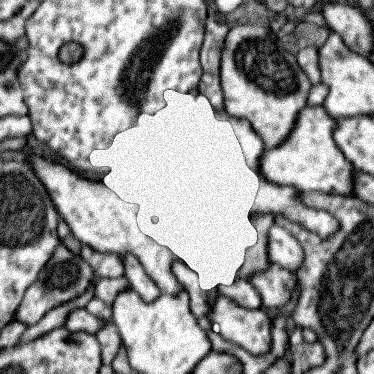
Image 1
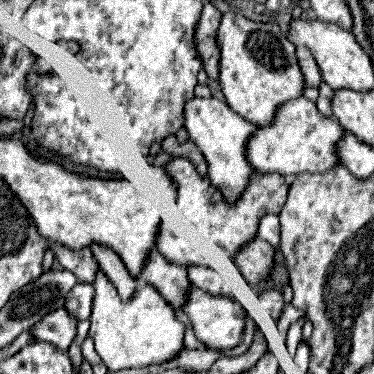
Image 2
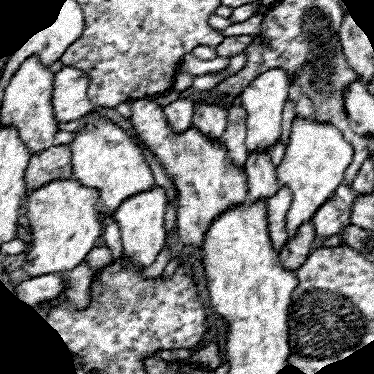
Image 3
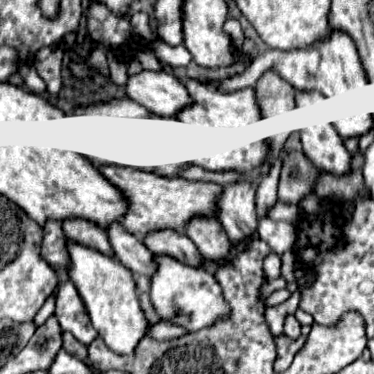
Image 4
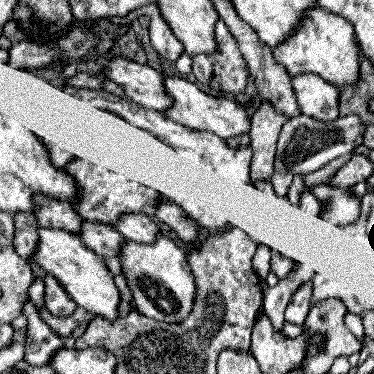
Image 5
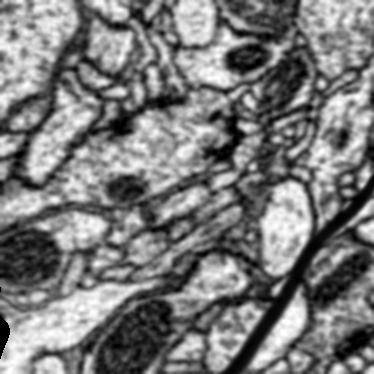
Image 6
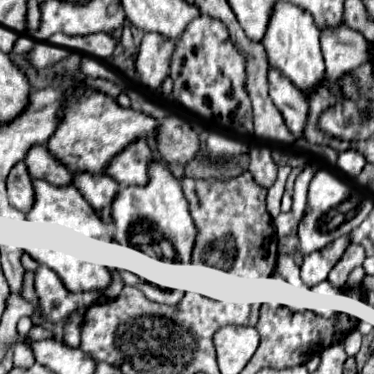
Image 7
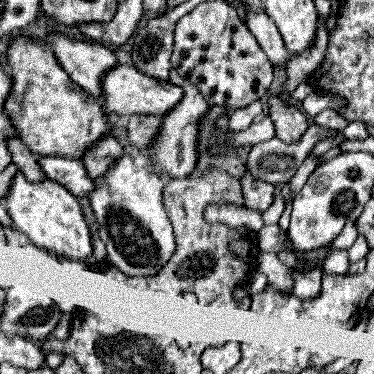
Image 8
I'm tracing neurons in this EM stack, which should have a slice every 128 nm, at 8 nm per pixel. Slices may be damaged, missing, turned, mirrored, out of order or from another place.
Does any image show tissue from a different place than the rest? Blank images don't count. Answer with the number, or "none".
6

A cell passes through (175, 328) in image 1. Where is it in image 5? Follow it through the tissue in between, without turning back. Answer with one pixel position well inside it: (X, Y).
(85, 275)

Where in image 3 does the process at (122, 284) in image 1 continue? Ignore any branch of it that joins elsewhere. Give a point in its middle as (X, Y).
(329, 217)

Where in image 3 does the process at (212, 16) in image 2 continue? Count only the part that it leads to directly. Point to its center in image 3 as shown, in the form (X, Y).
(77, 281)

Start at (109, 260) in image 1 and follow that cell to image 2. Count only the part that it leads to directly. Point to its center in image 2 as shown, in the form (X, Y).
(84, 265)

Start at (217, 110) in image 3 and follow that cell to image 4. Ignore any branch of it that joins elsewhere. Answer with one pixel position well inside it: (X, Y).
(209, 236)

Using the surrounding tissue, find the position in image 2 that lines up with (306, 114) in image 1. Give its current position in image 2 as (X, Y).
(318, 104)

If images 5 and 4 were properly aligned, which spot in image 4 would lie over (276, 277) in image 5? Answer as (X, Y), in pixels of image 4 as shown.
(287, 275)

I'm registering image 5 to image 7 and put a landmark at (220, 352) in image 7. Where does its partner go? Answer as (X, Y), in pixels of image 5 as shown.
(212, 364)

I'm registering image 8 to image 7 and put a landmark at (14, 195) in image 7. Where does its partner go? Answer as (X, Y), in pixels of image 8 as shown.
(12, 197)

